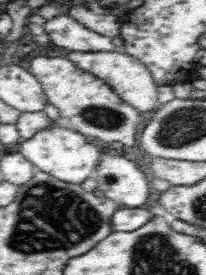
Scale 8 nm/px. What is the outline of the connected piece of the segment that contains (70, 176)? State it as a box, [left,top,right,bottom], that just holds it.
[19,119,102,185]

